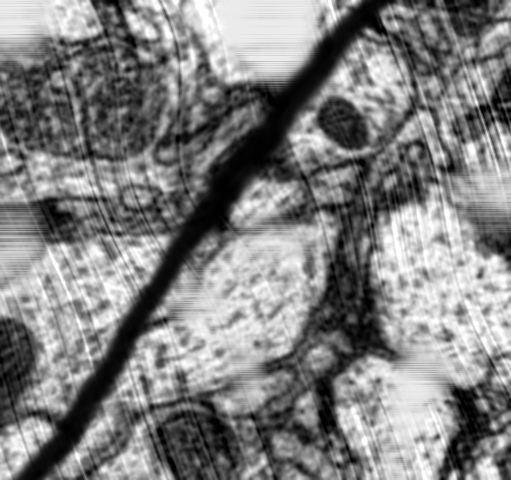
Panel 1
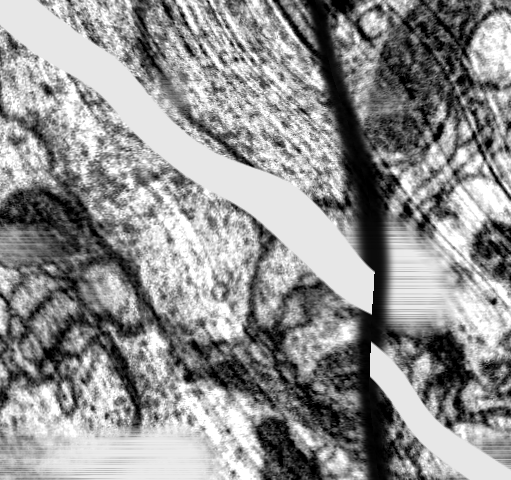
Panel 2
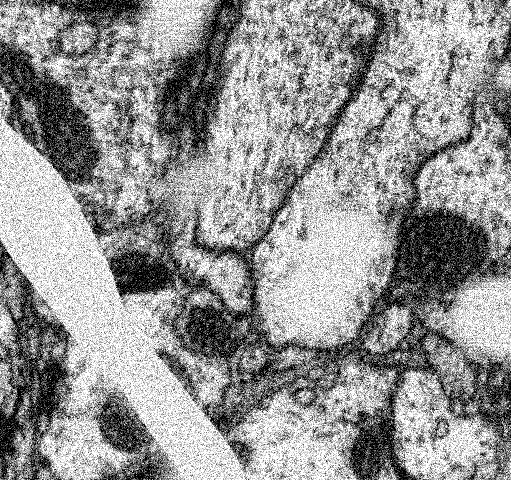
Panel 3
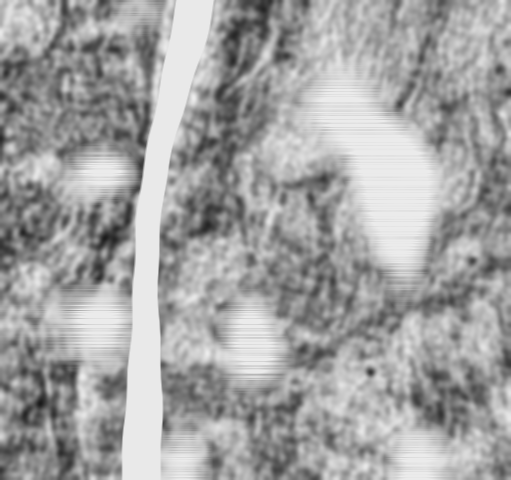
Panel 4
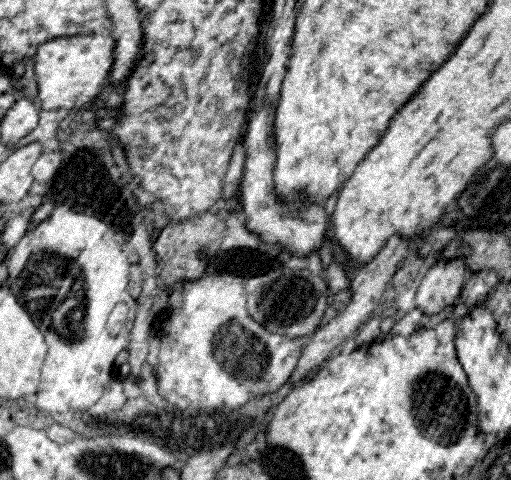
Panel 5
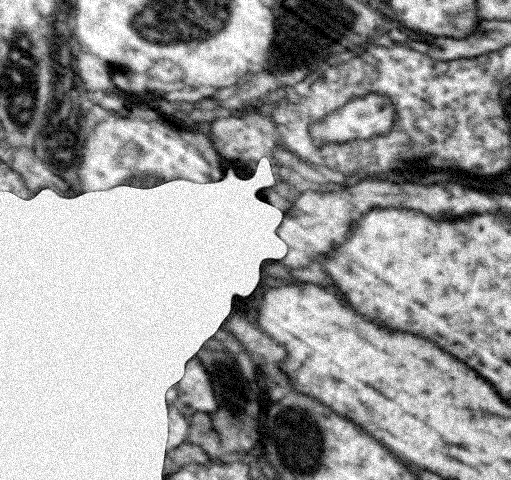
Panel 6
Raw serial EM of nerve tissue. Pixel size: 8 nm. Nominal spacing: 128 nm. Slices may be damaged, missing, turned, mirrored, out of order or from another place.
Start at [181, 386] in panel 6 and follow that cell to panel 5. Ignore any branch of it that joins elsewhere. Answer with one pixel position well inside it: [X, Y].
[444, 282]

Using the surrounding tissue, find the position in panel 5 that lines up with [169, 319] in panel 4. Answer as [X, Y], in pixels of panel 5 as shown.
[172, 359]

